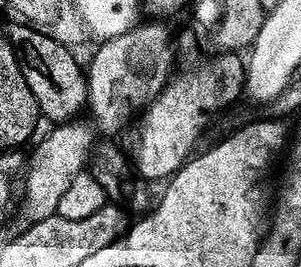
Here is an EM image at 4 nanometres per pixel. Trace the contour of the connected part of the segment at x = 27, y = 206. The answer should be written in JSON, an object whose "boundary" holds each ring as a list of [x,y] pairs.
{"boundary":[[[80,120],[56,124],[51,129],[52,131],[37,144],[32,158],[30,154],[22,174],[24,207],[21,208],[20,214],[28,224],[56,214],[62,192],[66,192],[66,188],[70,186],[70,180],[74,180],[74,176],[81,174],[89,165],[90,155],[94,149],[92,134],[80,123]]]}

